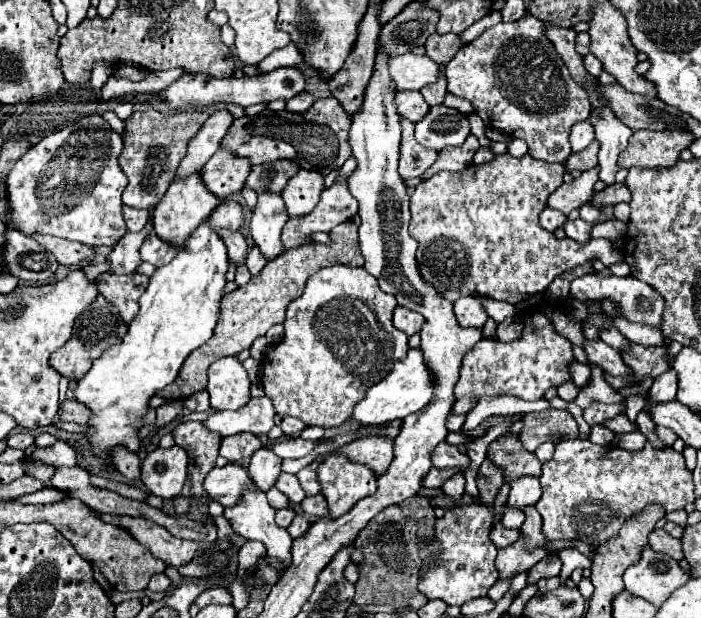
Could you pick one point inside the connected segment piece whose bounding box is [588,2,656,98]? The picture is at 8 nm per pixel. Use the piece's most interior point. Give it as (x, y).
(609, 42)

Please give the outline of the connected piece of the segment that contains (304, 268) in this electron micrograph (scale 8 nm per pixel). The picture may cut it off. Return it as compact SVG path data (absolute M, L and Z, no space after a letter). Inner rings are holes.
M350 220L346 224L338 224L338 228L334 228L330 234L330 244L306 244L302 248L294 248L294 250L286 250L284 254L280 254L278 258L270 260L260 274L256 274L246 286L226 294L222 298L222 306L220 306L220 318L218 324L214 328L214 336L200 346L198 350L194 350L188 358L186 364L182 366L178 378L174 384L166 386L162 392L158 392L164 398L172 398L172 400L184 400L194 392L200 392L206 388L206 370L208 366L222 358L222 356L238 356L242 350L250 348L252 342L260 336L264 336L268 332L270 326L274 324L282 324L286 318L286 308L292 300L296 300L306 286L306 280L318 272L320 268L326 266L336 266L336 264L344 264L344 266L364 266L364 258L360 254L358 248L358 226Z

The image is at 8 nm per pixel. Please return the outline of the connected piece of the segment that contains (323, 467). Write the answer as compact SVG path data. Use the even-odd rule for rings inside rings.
M342 454L324 456L318 466L318 482L332 518L346 514L358 500L376 492L376 474L362 464L346 460Z

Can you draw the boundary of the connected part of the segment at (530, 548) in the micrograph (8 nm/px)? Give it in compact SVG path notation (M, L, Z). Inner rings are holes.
M534 506L524 508L526 520L520 528L520 540L514 544L498 550L496 556L496 568L500 574L500 580L512 578L520 572L530 570L536 562L544 560L550 550L546 550L546 538L542 536L542 520L538 518L538 510Z

